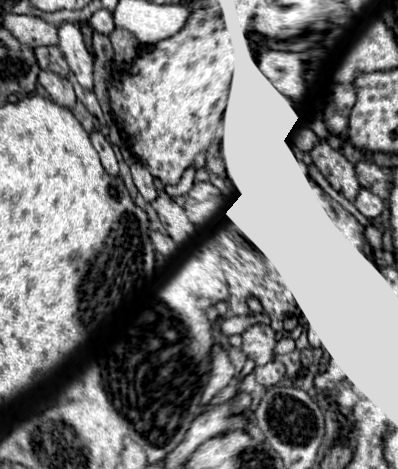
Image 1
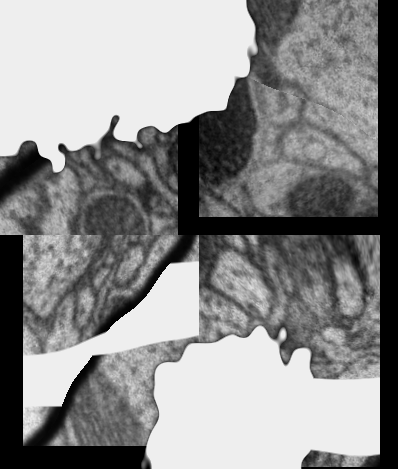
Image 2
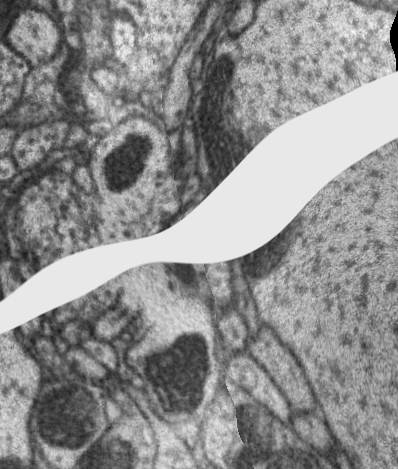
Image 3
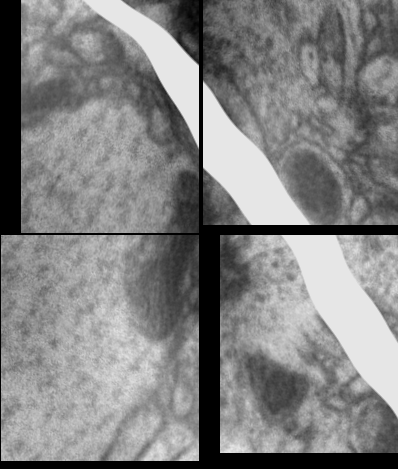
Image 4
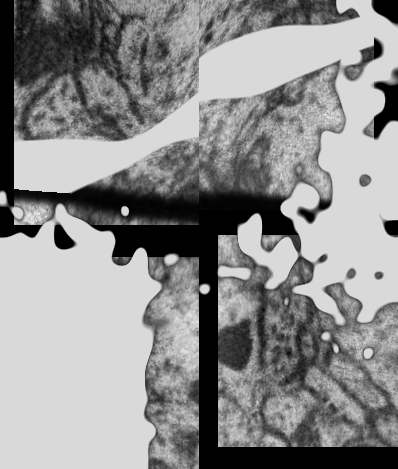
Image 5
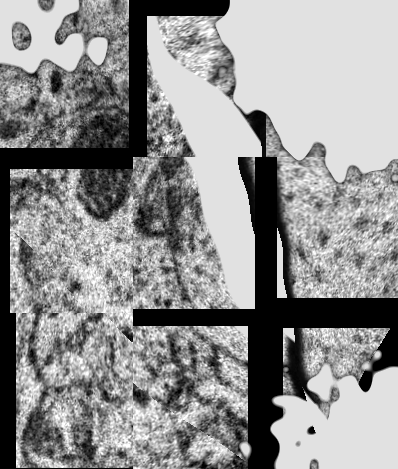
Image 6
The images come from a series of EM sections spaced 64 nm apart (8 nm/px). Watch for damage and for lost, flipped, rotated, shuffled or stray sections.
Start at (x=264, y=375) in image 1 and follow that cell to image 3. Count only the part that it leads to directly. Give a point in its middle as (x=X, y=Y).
(x=82, y=361)

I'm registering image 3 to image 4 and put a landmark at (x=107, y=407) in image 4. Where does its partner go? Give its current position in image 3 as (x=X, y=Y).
(x=304, y=336)

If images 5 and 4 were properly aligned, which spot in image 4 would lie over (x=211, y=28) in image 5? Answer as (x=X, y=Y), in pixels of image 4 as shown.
(x=255, y=42)

